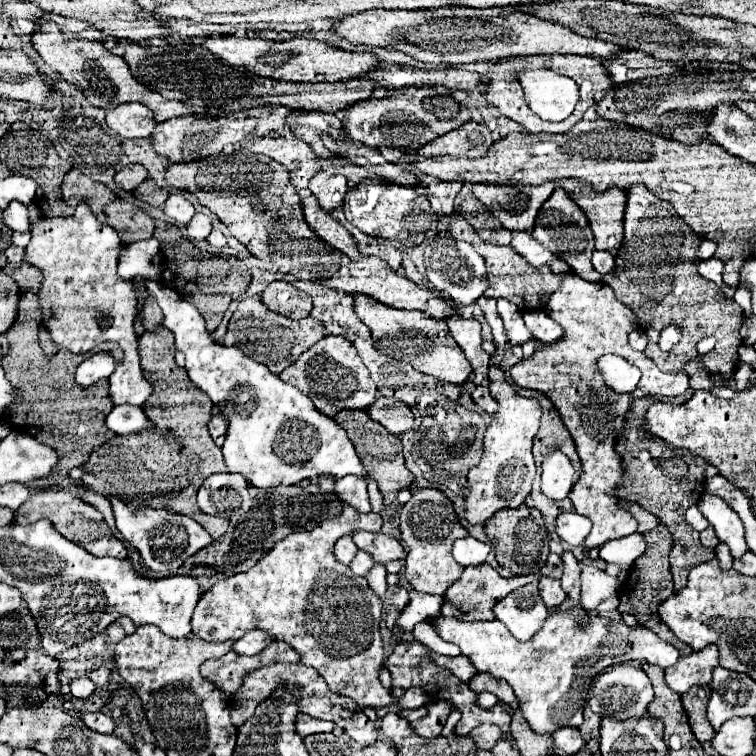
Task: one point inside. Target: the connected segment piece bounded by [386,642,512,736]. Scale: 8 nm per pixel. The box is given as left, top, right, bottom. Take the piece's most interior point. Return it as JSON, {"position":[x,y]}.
{"position":[409,666]}

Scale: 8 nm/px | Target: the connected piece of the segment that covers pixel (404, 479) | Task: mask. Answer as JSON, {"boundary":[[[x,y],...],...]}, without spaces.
{"boundary":[[[342,410],[342,412],[338,412],[334,416],[334,420],[346,430],[348,438],[356,446],[356,452],[358,452],[358,456],[360,456],[366,472],[368,472],[368,476],[378,482],[378,488],[380,488],[382,494],[398,492],[398,490],[402,490],[404,486],[410,484],[412,474],[404,466],[402,442],[400,442],[398,436],[390,434],[386,428],[382,428],[382,424],[370,420],[364,410]]]}

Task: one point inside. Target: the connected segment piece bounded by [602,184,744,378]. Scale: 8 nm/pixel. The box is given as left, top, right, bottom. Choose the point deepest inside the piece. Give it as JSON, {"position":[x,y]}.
{"position":[655,275]}

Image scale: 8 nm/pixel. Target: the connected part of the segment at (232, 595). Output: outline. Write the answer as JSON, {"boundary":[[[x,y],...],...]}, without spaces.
{"boundary":[[[344,504],[344,512],[340,516],[324,520],[314,530],[288,534],[248,572],[220,580],[208,592],[202,594],[192,614],[192,632],[208,642],[224,642],[224,640],[238,640],[248,630],[254,628],[266,630],[268,636],[272,636],[274,640],[290,644],[300,654],[302,664],[308,664],[316,672],[320,672],[320,676],[324,676],[328,688],[334,694],[352,698],[356,704],[360,704],[360,708],[388,706],[392,702],[392,694],[378,680],[378,674],[384,666],[384,650],[378,630],[382,600],[374,596],[374,592],[370,592],[370,586],[362,576],[356,576],[350,568],[346,568],[334,558],[334,544],[344,534],[352,534],[356,530],[378,532],[380,528],[382,528],[380,514],[360,514],[352,506]]]}

